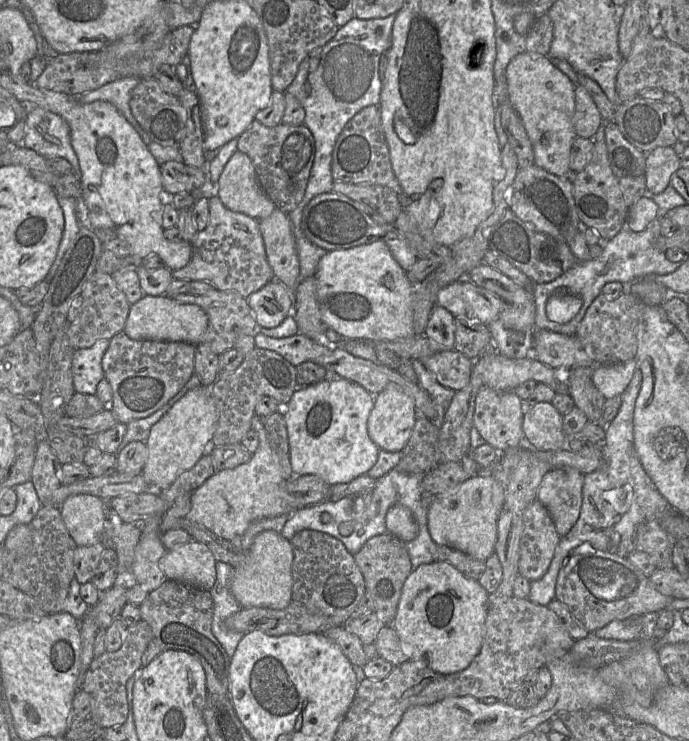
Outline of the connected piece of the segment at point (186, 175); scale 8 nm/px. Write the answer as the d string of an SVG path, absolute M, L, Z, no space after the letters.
M177 161L163 163L160 165L163 189L172 194L199 189L211 179L209 162L205 161L202 168L188 166Z

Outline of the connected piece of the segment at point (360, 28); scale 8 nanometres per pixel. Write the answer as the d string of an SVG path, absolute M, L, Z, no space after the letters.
M396 13L385 18L359 19L356 16L351 18L338 28L330 41L312 50L302 60L293 82L285 91L296 97L303 106L304 125L311 131L315 140L315 158L304 197L288 213L296 242L301 279L313 276L320 259L328 252L305 236L301 228L303 210L315 196L333 190L332 152L345 125L363 108L380 103L382 90L379 74L380 59L382 54L390 49L395 17Z

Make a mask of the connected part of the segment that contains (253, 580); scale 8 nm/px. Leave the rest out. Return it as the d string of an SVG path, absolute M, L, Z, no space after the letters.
M273 530L263 531L255 537L244 560L235 568L231 593L242 608L284 609L292 602L292 565L293 549L290 541Z

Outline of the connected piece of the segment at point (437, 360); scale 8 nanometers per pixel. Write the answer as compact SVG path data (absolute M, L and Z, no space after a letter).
M456 349L438 351L419 360L436 376L441 385L455 392L463 389L470 382L474 360Z

